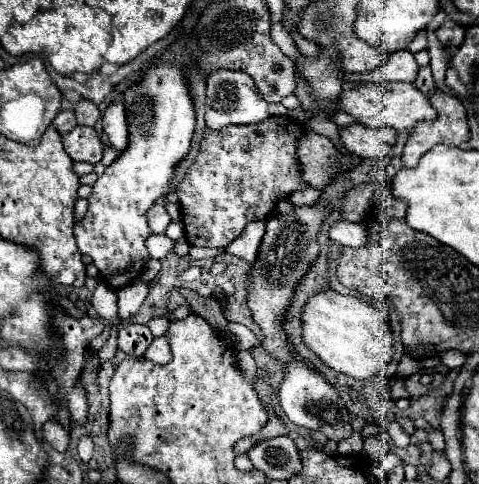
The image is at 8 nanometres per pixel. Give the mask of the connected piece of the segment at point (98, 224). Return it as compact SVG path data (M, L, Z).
M184 40L176 52L168 50L158 56L142 82L126 90L124 106L130 146L96 180L94 192L88 198L88 212L74 226L80 252L94 260L104 282L114 290L132 282L150 258L144 244L152 232L146 222L146 210L166 194L176 164L188 154L196 114L182 68L194 62L194 54L198 54L198 44L194 40Z

